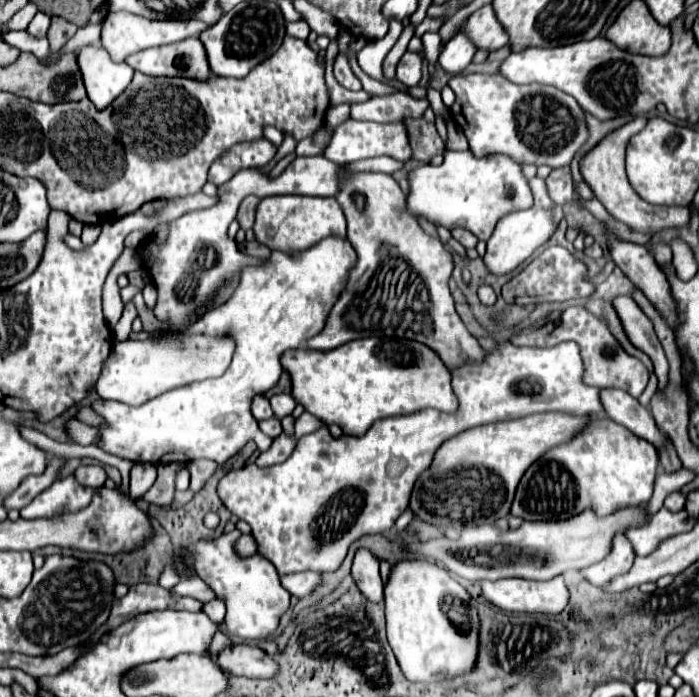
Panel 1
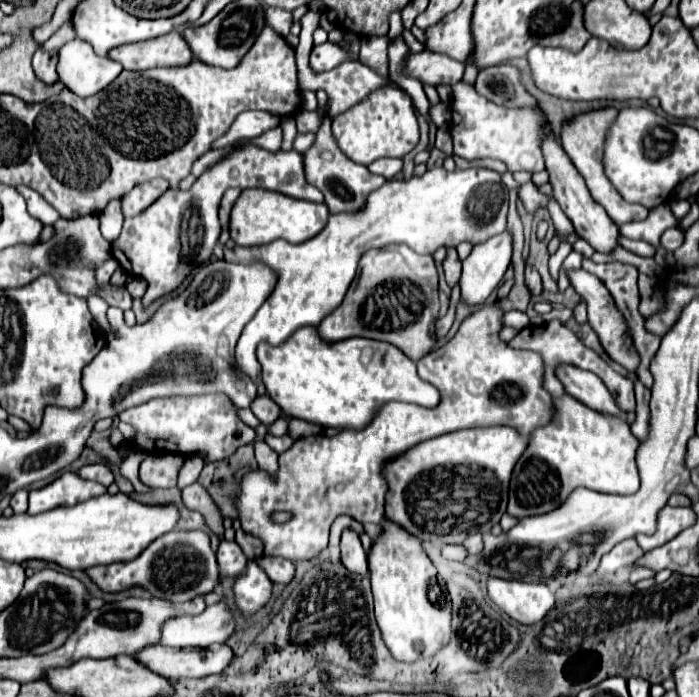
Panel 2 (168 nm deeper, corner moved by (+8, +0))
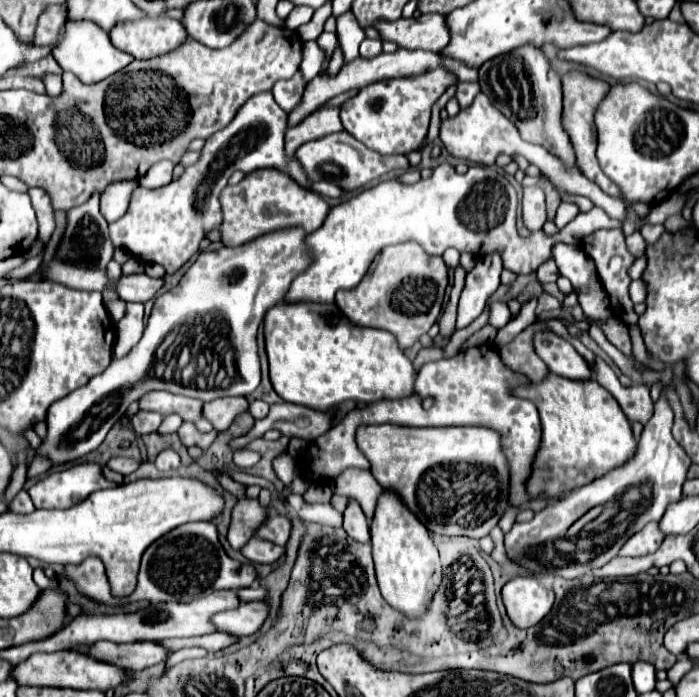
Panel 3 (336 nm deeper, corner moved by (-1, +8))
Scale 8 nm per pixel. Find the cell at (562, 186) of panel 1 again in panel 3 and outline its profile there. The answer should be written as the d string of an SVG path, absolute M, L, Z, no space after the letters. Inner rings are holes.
M540 186L524 188L522 198L522 214L524 224L528 230L540 230L546 222L546 208L544 208L544 190Z

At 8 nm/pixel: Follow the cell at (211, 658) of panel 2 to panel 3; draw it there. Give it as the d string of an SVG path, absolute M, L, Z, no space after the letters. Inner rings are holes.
M100 642L92 650L80 650L86 654L100 654L100 658L110 658L118 666L128 666L130 670L144 670L154 664L166 662L170 652L156 642L134 642L128 646L112 646L112 642Z

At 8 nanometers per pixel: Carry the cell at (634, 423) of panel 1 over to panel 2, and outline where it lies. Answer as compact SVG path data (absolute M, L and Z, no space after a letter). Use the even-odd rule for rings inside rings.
M557 366L555 376L563 382L565 392L571 394L573 398L577 398L579 402L587 404L593 410L621 416L609 390L605 388L605 384L595 374L579 370L577 366Z

